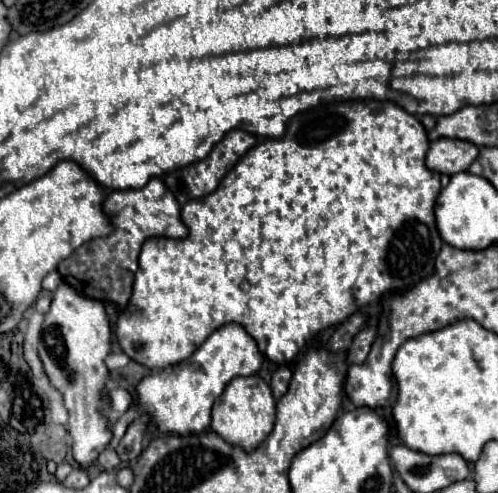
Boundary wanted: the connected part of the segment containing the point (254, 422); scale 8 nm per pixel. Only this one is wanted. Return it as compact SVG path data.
M248 375L248 377L234 377L224 393L216 399L212 407L212 423L210 429L218 433L226 443L242 447L244 451L252 451L260 445L260 441L272 431L274 427L274 397L268 387L268 383L260 375Z

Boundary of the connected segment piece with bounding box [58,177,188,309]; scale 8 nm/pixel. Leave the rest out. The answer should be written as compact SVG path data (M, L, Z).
M158 177L148 181L148 185L142 189L108 191L104 211L114 223L114 233L80 245L80 249L76 249L66 261L60 263L58 271L70 287L82 291L86 297L112 301L118 309L124 309L132 293L132 279L142 243L150 237L184 239L188 235L188 229L180 219L180 205L174 193Z

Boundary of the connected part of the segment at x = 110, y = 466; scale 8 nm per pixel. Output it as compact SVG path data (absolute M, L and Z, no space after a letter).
M106 447L104 453L100 453L100 457L98 457L96 463L98 463L98 467L104 469L104 471L116 471L116 469L120 467L120 457L116 455L114 449Z

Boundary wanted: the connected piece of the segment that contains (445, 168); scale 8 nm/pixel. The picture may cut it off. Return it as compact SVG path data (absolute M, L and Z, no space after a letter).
M436 139L430 143L428 155L426 155L426 167L436 173L454 175L454 173L466 171L476 157L478 157L478 147L470 141Z

